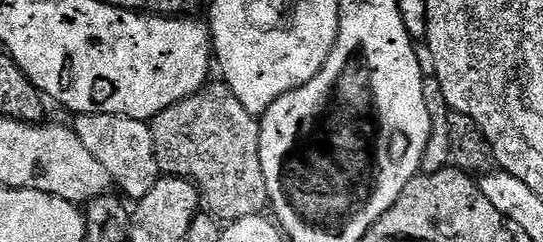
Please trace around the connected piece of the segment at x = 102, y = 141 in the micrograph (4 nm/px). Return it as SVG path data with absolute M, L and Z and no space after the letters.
M80 114L73 121L72 129L80 136L84 148L108 168L111 183L119 186L127 199L143 198L156 185L160 171L149 121L141 122L124 114Z

